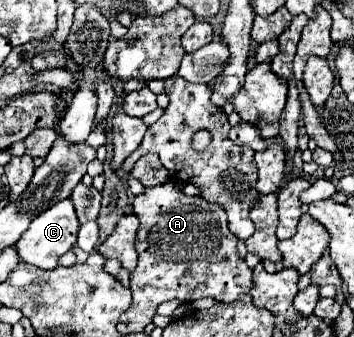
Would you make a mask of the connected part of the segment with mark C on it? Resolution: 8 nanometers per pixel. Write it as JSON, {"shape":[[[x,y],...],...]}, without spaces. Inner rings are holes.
{"shape":[[[68,200],[54,204],[52,208],[44,210],[38,218],[32,220],[30,228],[20,236],[16,242],[16,252],[20,256],[20,262],[26,262],[30,266],[36,266],[40,270],[54,270],[58,268],[58,258],[66,254],[74,244],[76,244],[76,234],[78,234],[78,218],[74,214],[74,206]]]}

